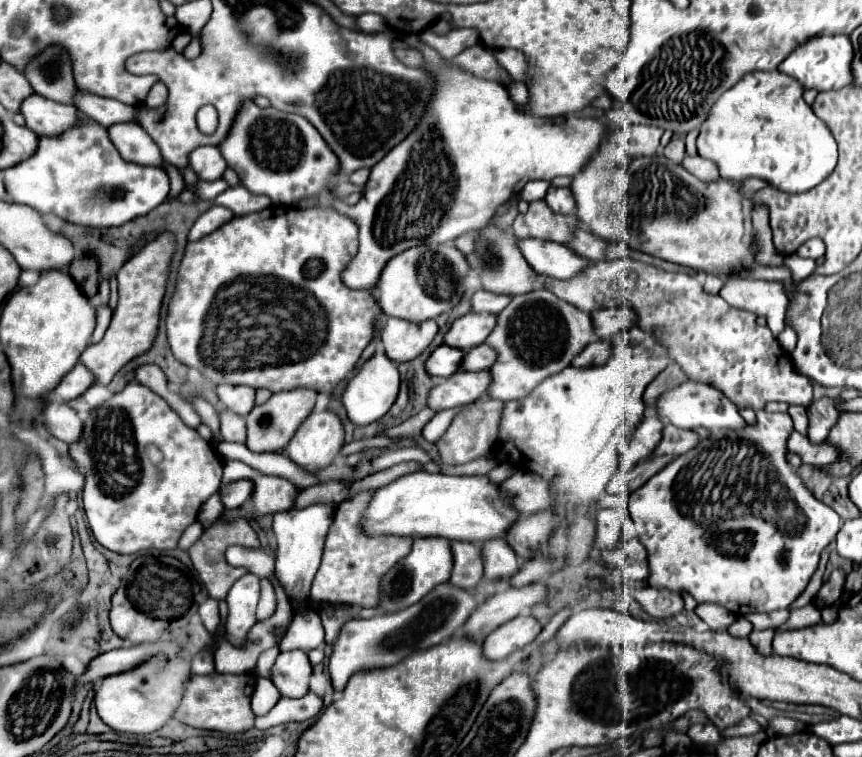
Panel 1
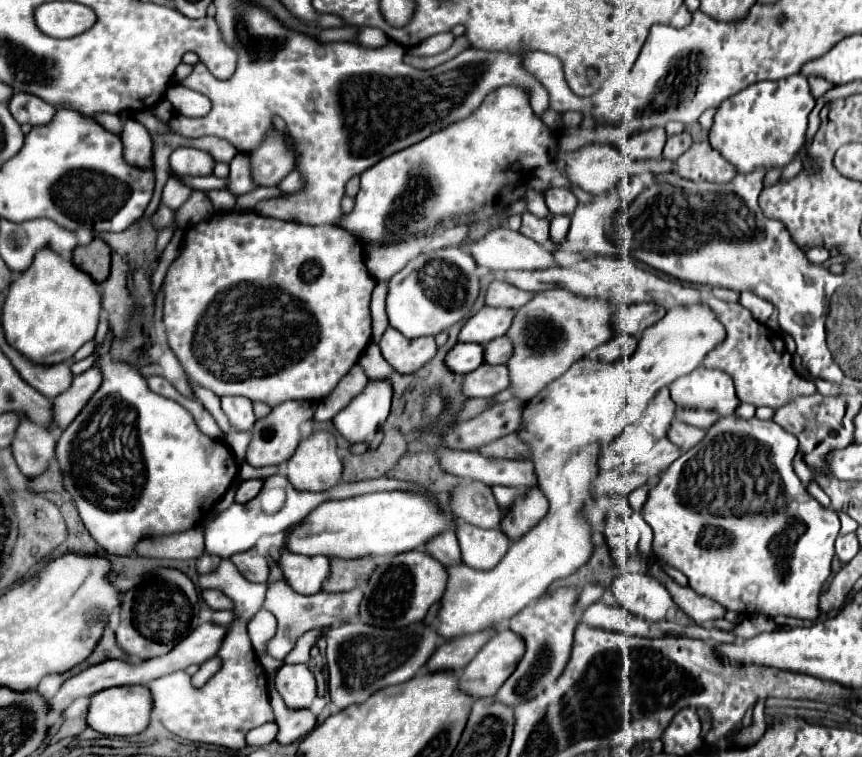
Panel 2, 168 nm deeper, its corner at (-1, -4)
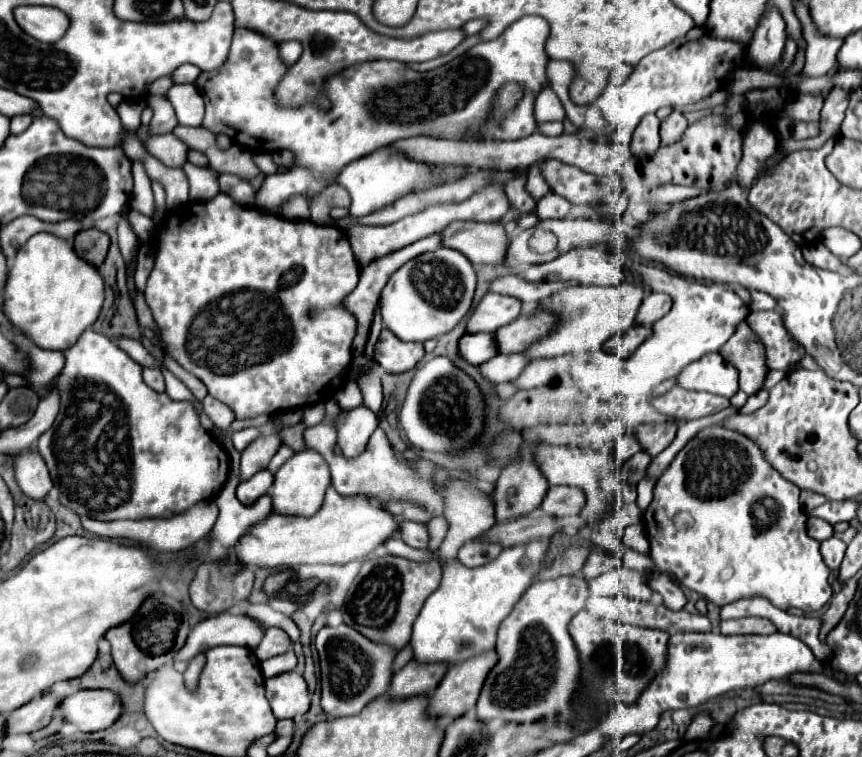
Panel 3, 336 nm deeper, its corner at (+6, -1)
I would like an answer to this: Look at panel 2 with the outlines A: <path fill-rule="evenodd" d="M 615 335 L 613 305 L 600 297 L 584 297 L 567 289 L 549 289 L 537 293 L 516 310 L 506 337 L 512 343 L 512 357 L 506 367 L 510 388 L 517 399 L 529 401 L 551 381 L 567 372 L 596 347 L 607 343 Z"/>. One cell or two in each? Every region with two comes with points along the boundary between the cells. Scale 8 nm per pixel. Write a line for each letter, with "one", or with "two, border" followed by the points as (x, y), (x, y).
A: one

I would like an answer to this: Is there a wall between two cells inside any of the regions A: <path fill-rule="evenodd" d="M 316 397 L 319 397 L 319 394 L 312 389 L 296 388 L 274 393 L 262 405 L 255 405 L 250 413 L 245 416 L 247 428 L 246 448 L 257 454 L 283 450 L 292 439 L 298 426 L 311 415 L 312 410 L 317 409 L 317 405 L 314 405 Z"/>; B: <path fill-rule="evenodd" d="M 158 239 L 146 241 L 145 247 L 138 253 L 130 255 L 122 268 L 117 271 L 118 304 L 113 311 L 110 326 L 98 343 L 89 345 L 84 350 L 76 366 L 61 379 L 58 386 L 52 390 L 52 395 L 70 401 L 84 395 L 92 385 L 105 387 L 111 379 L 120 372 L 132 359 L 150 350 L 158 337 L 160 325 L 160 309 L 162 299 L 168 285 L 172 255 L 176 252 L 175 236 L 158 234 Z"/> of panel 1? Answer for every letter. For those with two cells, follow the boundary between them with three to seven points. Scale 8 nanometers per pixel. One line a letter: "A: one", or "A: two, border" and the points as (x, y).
A: one
B: two, border (79, 362), (94, 376), (95, 384)

